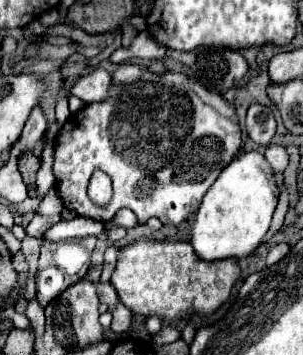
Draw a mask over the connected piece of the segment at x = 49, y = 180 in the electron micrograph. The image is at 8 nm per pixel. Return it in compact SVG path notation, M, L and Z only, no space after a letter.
M49 141L45 145L45 149L43 149L43 161L41 161L41 169L37 173L37 191L39 191L39 197L45 197L45 193L55 185L53 149L55 149L55 141Z

